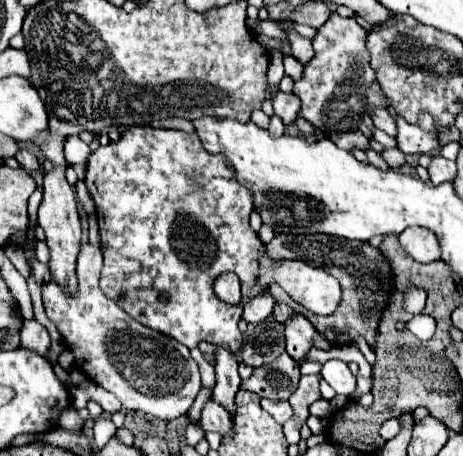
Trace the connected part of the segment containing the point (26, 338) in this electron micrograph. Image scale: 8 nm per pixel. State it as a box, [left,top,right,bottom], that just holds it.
[21,318,51,358]

